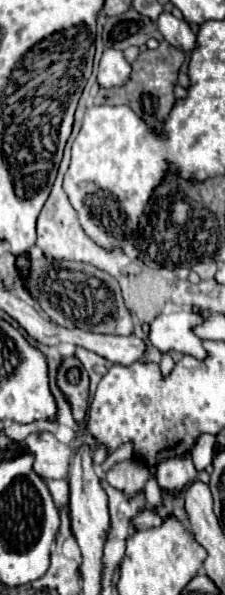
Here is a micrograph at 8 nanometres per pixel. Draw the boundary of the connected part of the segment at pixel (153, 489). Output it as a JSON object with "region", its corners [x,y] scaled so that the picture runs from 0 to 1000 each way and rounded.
{"region":[[[636,776],[636,780],[644,780],[644,783],[662,787],[662,793],[671,793],[671,803],[653,807],[653,813],[644,813],[636,827],[644,827],[644,837],[653,837],[662,850],[671,850],[671,854],[689,854],[689,850],[707,850],[707,847],[716,847],[716,820],[707,820],[698,803],[689,803],[689,783],[680,783],[680,780],[653,780],[653,776]]]}

